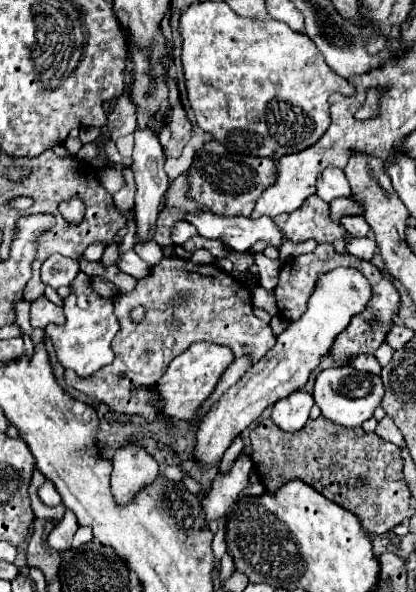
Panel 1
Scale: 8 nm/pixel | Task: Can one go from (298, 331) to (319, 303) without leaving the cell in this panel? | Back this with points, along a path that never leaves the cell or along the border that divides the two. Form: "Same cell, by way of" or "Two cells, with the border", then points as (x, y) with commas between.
Same cell, by way of (312, 319)

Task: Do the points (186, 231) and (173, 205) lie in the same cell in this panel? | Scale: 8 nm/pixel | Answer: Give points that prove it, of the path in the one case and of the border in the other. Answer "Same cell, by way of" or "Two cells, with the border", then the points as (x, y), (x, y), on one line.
Two cells, with the border (173, 244), (171, 240), (172, 227), (174, 226), (174, 223), (176, 223), (176, 221), (184, 220)

